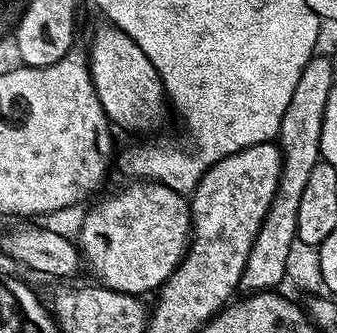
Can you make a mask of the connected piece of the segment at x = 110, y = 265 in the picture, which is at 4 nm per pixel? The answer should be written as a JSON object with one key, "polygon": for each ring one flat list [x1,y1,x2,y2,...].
{"polygon":[[134,181,119,195,102,199,86,215,76,242,82,252,85,266,103,287,139,297,157,292,168,277,178,268,190,245,190,204,185,194,168,189,168,185,153,181]]}

